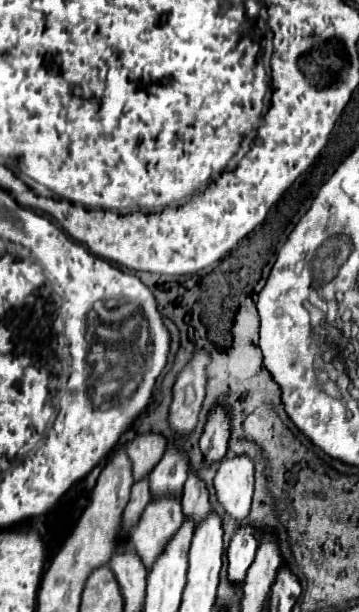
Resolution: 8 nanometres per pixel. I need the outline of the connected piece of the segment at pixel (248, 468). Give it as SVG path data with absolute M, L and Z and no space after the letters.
M236 454L232 458L224 456L216 478L214 478L214 488L216 488L216 496L218 502L224 506L224 510L236 518L236 520L244 520L248 516L250 510L250 502L252 502L252 492L254 492L254 458L250 454Z

